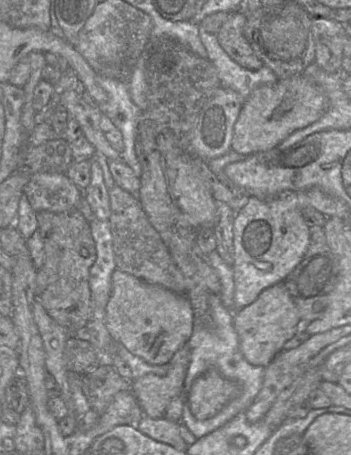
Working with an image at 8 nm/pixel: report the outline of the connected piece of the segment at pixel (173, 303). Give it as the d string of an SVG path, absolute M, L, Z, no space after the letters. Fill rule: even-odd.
M117 269L112 274L105 323L113 339L130 353L149 364L164 365L190 339L194 315L191 303L185 296Z

